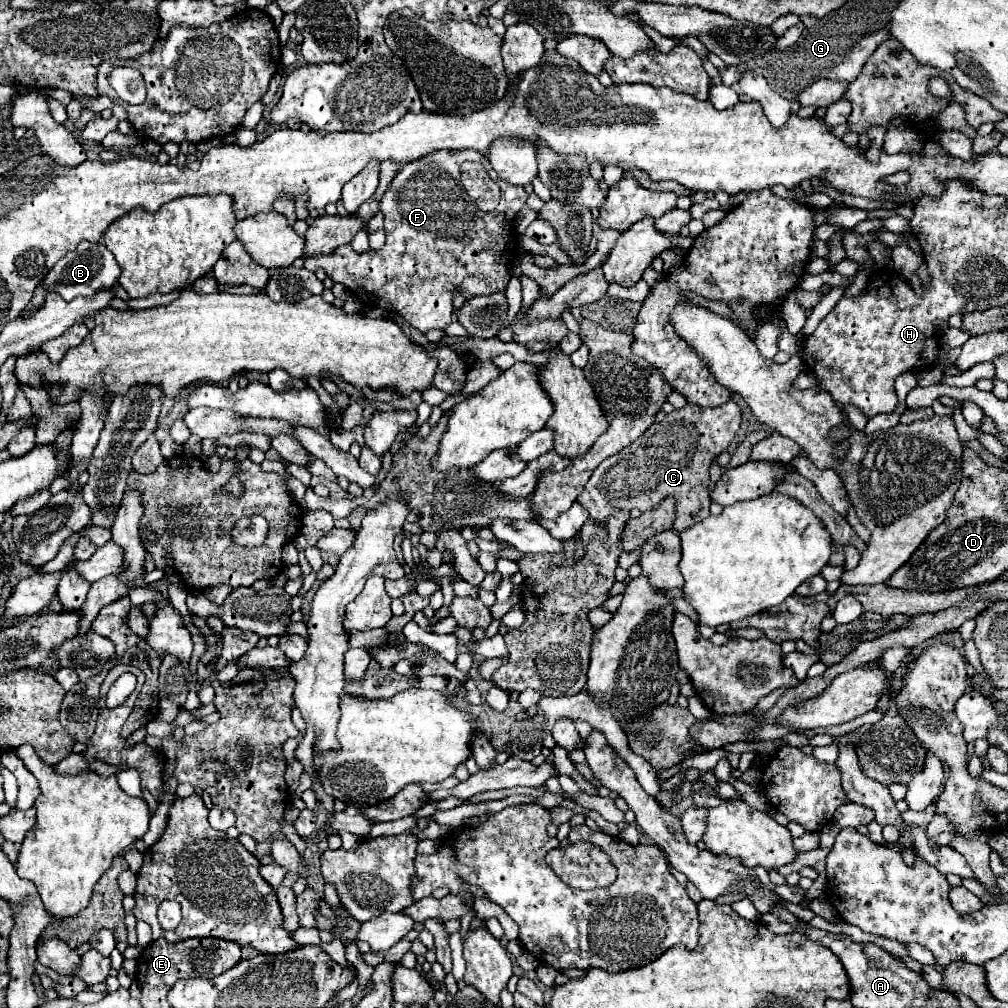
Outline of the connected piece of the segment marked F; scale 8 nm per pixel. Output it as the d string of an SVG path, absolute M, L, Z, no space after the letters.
M464 150L464 152L436 152L436 154L432 154L432 156L424 156L424 160L416 160L416 162L412 162L412 164L402 166L402 170L394 176L394 180L390 182L388 190L384 192L384 196L382 196L382 200L380 200L380 212L384 214L386 244L384 244L380 250L368 250L368 252L364 252L364 254L358 254L358 252L352 249L350 244L345 244L340 246L340 248L336 248L336 252L328 254L328 256L306 258L306 260L304 260L304 268L312 270L312 272L318 270L318 268L324 268L326 274L328 274L334 282L340 282L342 286L346 286L346 288L354 294L354 298L358 298L364 306L380 306L380 308L384 308L384 310L396 312L396 314L400 314L406 322L410 322L410 324L412 324L416 330L420 330L420 332L428 332L428 330L432 330L432 328L444 330L444 328L452 322L452 290L454 290L454 288L460 288L460 292L464 294L466 300L470 300L470 298L476 296L476 294L492 294L492 292L498 292L498 290L504 290L504 288L506 288L506 284L508 284L508 280L510 280L508 262L512 264L512 256L516 256L516 250L518 250L518 244L520 244L520 236L518 236L518 232L516 232L514 220L516 220L518 210L526 204L526 198L528 198L524 186L514 186L514 184L510 184L510 188L508 188L506 194L504 194L504 188L502 188L502 200L500 200L498 208L492 210L492 212L482 212L482 210L476 208L476 204L470 200L470 196L466 194L466 190L464 190L464 186L462 186L462 182L460 182L460 166L462 166L466 160L482 160L482 164L484 164L486 168L488 168L488 164L490 164L490 162L486 160L486 156L480 156L478 152L472 152L472 150Z

